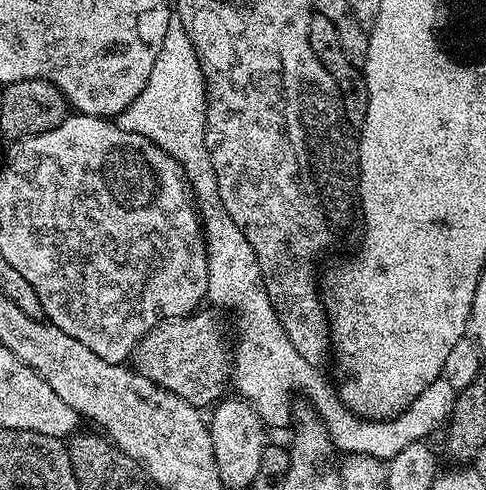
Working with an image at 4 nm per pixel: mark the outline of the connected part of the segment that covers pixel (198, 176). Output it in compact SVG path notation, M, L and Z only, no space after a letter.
M173 18L169 22L169 30L165 34L165 42L161 42L161 54L157 54L157 62L153 62L153 70L149 74L149 82L141 94L126 108L117 123L133 134L141 134L149 138L161 150L165 150L183 168L183 175L187 177L188 185L193 193L195 206L199 210L199 219L203 221L203 241L207 244L207 261L209 262L209 286L207 287L207 300L215 303L216 309L228 308L235 312L235 332L233 328L233 363L231 365L231 378L233 388L236 388L242 399L250 402L257 410L264 425L272 429L283 428L292 423L291 399L295 392L304 396L315 407L314 415L322 420L327 427L328 434L340 453L353 455L365 454L369 458L377 458L384 462L393 459L405 446L418 440L426 441L435 431L442 429L451 418L451 411L455 405L456 388L449 386L449 382L442 378L434 382L408 406L400 416L392 420L367 420L358 416L353 410L346 408L330 383L323 381L320 369L314 364L305 362L301 354L289 342L289 334L285 334L281 322L277 322L277 314L273 310L273 302L269 302L269 290L265 290L265 278L261 274L261 266L257 266L257 254L253 254L253 246L249 246L249 238L241 234L241 226L229 218L229 210L221 202L221 194L217 190L217 174L213 170L213 162L209 150L205 146L205 122L207 121L207 81L203 79L203 71L195 53L193 42L185 30L185 26Z

